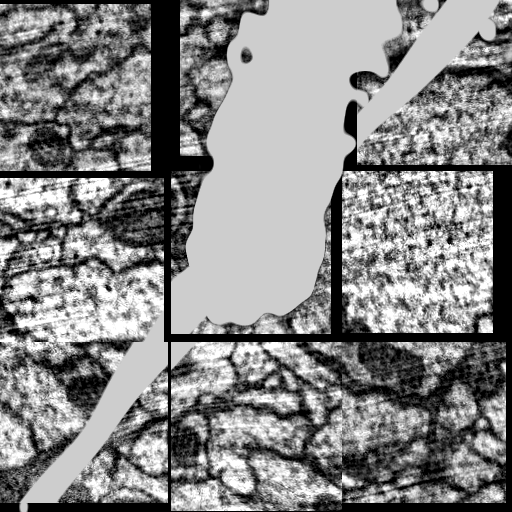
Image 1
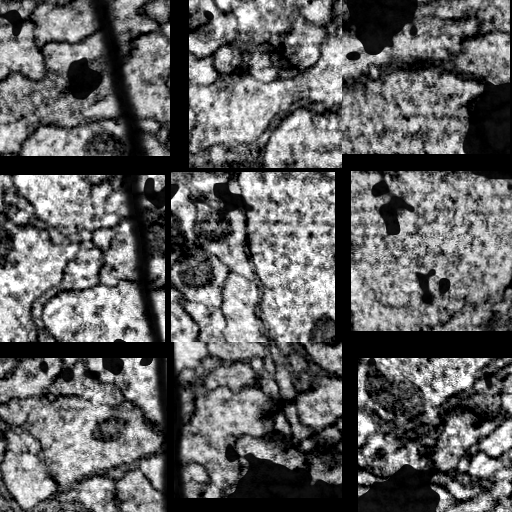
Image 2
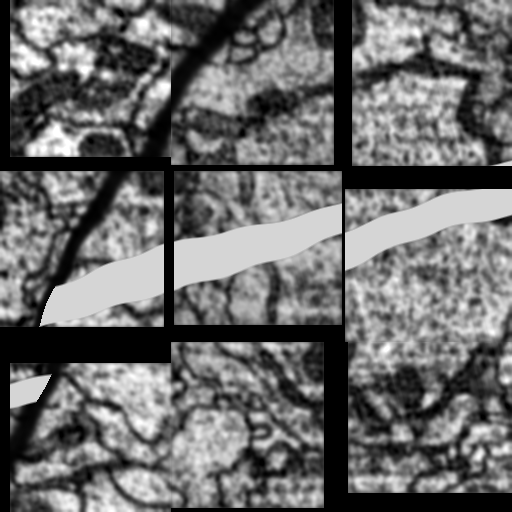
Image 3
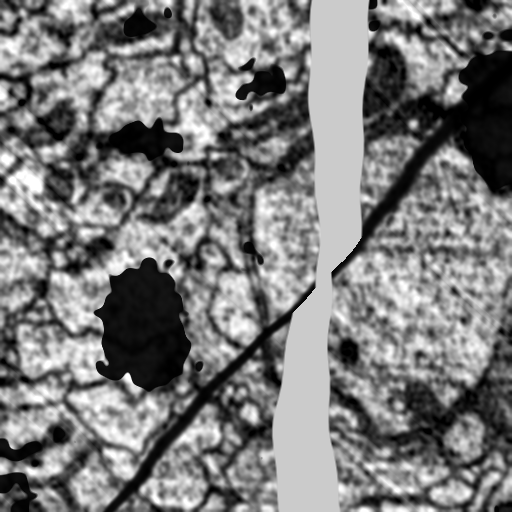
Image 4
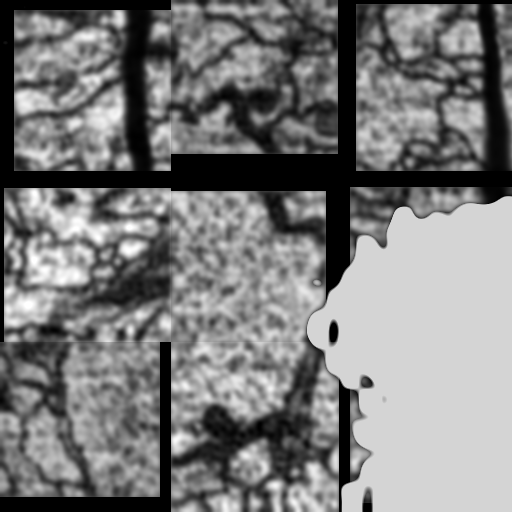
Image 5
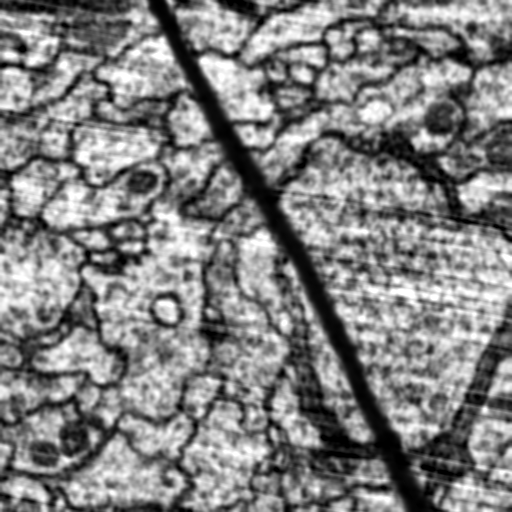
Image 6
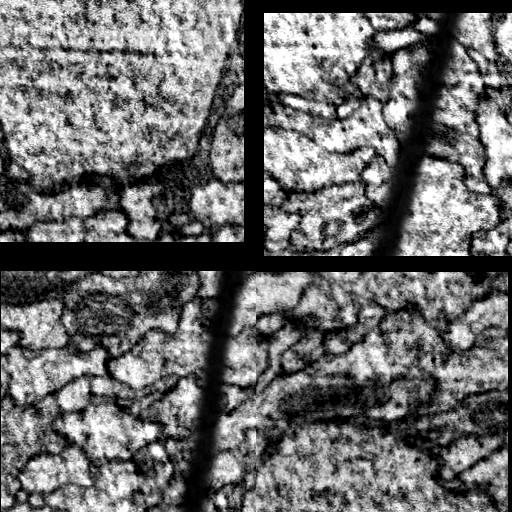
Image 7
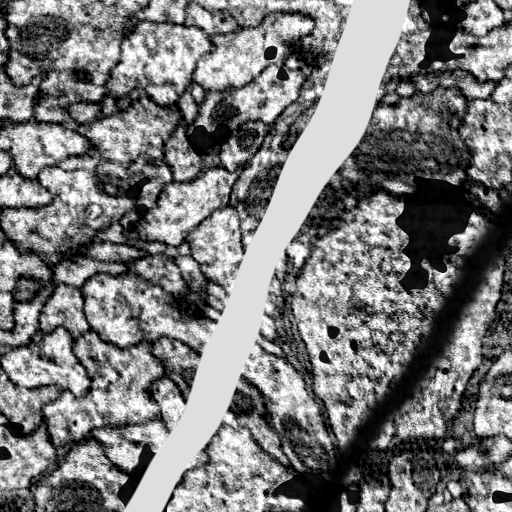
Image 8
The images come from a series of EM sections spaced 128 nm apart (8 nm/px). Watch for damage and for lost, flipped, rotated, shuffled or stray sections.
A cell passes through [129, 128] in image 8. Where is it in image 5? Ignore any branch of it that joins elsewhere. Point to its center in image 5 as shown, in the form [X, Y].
[190, 38]

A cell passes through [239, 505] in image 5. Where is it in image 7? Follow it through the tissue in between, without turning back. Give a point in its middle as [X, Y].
[106, 232]

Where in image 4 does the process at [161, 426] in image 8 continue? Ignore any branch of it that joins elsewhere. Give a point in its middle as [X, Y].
[122, 464]

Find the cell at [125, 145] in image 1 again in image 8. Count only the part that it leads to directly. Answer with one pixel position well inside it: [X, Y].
[33, 145]

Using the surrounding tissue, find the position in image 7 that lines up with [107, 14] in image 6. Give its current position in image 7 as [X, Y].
[116, 299]

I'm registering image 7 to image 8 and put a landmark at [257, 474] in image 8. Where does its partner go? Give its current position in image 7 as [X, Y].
[454, 200]

